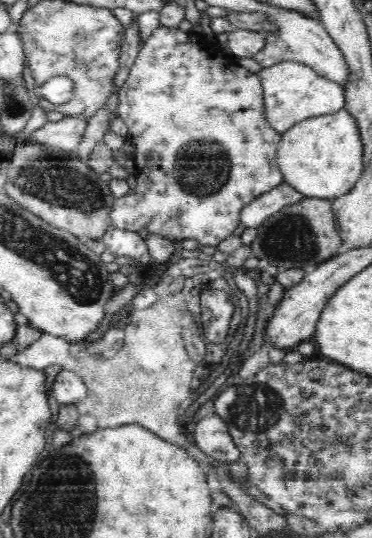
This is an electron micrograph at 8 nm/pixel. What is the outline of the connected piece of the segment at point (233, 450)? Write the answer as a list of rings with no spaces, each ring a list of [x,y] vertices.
[[[214,413],[200,419],[193,436],[196,446],[207,453],[211,460],[239,461],[240,451],[229,433],[227,422],[220,415]]]

